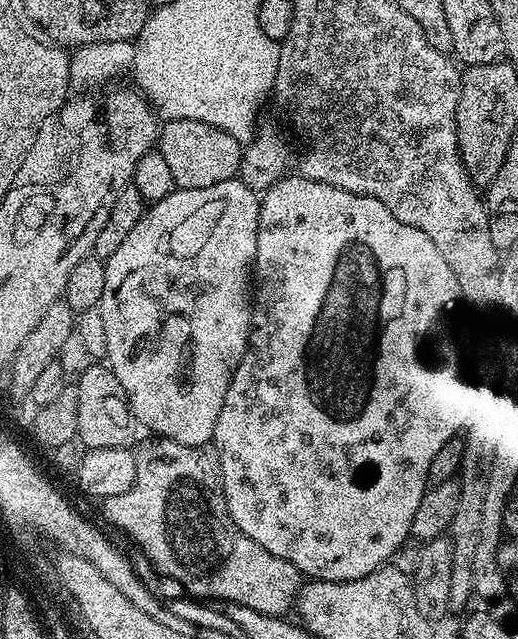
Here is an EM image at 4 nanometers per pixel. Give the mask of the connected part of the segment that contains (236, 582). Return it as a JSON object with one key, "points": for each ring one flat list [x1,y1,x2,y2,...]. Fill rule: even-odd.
{"points":[[149,438,142,448,136,449,137,453,137,477,131,486,131,490,127,490,127,494,119,494,113,496,110,500,104,501,105,516,118,528,121,532,126,532,135,543,141,547,141,552,162,572,165,576,170,576,177,584,182,584,187,591,193,596,202,596,205,600,221,600,225,604,242,604,251,610,255,610,264,616,280,616,284,617,285,612,294,607,295,597,301,590,303,577,300,570,295,566,291,566,291,562,287,562,283,558,279,558,275,554,271,554,267,550,263,550,263,546,259,546,259,542,251,542,251,538,247,538,247,534,243,534,243,530,239,530,239,526,235,526,235,522,231,518,231,514,227,510,227,500,223,494,223,486,221,485,221,467,217,461,217,453,212,447,202,446,183,446,174,440,164,438]]}

